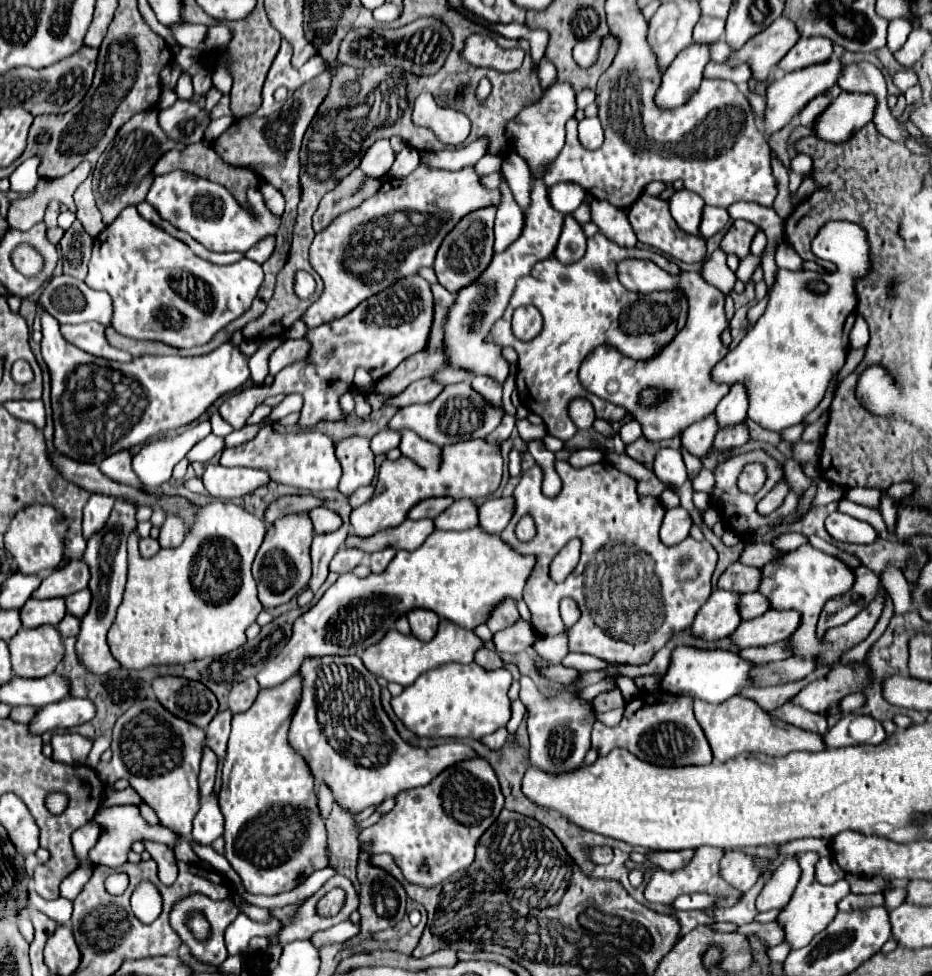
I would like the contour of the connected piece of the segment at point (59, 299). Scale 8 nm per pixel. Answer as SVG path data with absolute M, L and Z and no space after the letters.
M67 274L55 276L45 284L45 288L39 296L39 306L43 310L47 310L51 316L55 316L59 320L59 324L99 322L103 326L111 326L111 312L113 312L111 296L103 290L91 290L89 286L85 286L85 282L81 282L77 278L71 278Z

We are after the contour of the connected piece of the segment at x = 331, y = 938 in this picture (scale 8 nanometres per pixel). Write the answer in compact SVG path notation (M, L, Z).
M345 920L345 922L337 924L337 926L333 926L333 928L325 930L325 932L317 932L317 934L311 938L311 942L313 942L315 948L319 948L319 946L325 946L325 944L345 942L345 940L357 936L357 934L359 934L359 924L353 924L351 920Z

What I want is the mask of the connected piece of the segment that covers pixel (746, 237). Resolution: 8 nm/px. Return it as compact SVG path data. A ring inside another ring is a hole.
M735 220L729 228L729 232L725 234L721 248L727 250L727 254L737 254L739 258L745 258L749 254L749 246L757 232L759 232L759 228L755 224L745 222L745 220Z

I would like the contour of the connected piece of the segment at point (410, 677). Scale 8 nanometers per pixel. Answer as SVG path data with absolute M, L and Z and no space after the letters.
M441 620L437 634L431 642L421 642L413 634L401 634L397 630L389 630L383 636L383 642L377 642L375 646L369 646L363 650L361 660L369 672L375 676L383 676L387 682L397 682L401 686L411 686L423 672L437 668L447 662L459 662L459 664L471 664L475 658L475 652L481 650L485 644L483 640L465 628L455 626L451 620Z

